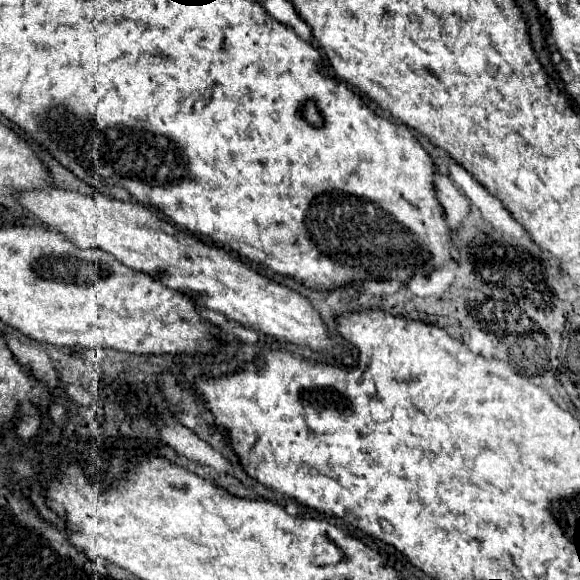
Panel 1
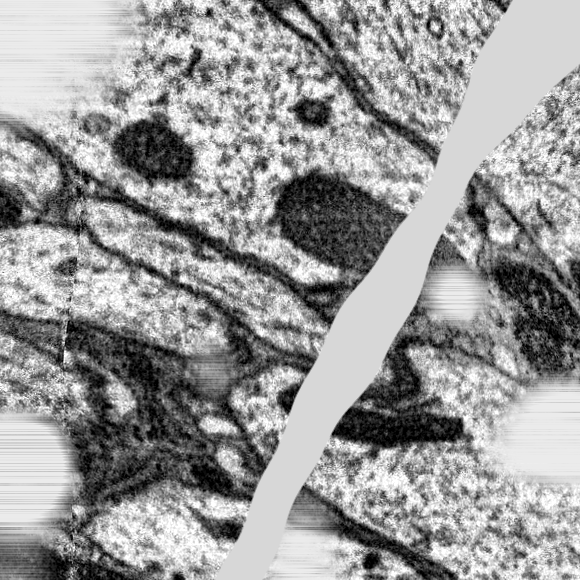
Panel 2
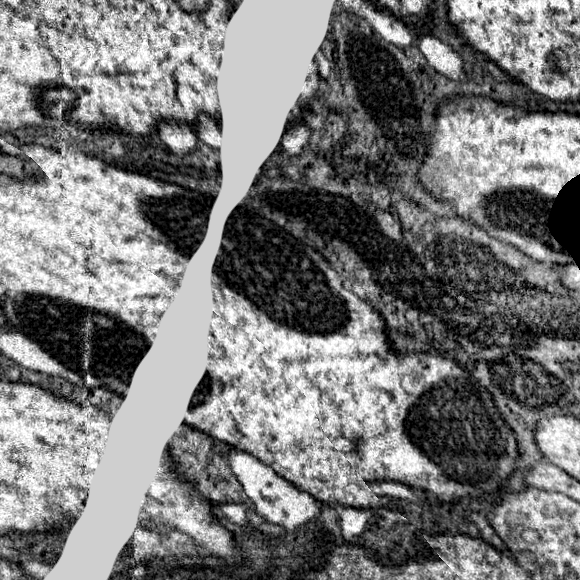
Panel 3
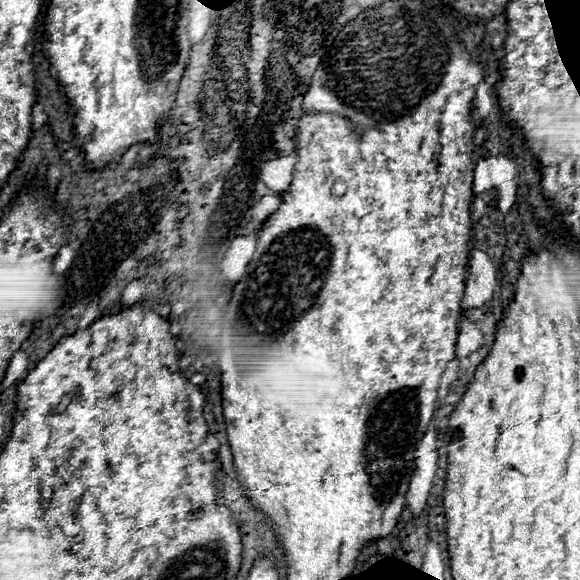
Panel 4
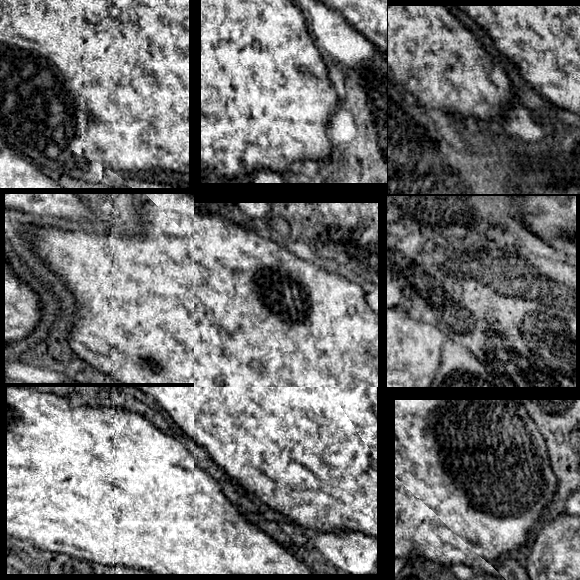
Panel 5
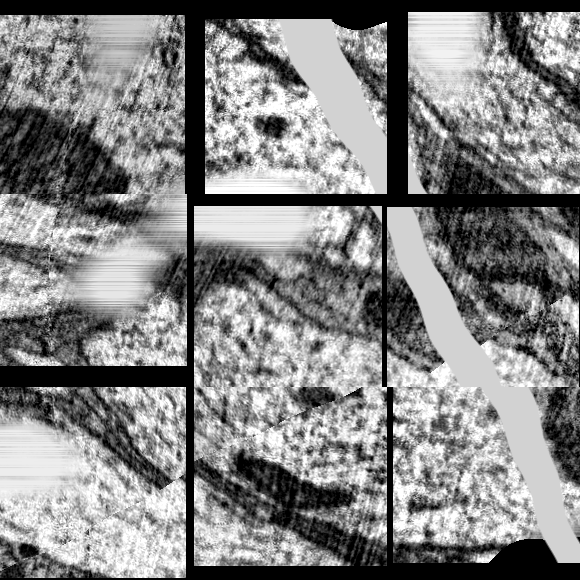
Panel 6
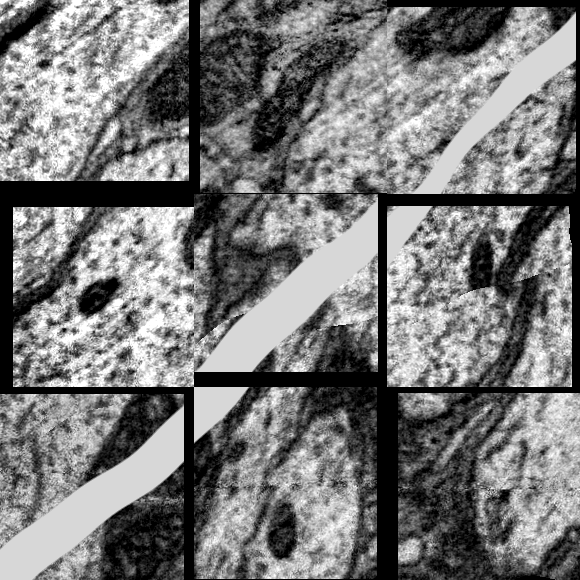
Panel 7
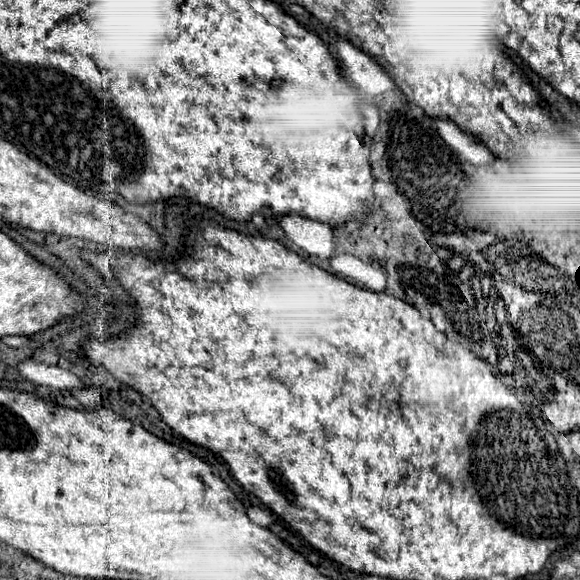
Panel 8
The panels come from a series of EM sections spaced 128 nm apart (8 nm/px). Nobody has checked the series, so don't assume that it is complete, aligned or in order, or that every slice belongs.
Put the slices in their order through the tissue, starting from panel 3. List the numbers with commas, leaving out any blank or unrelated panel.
3, 4, 5, 8, 6, 7, 1, 2

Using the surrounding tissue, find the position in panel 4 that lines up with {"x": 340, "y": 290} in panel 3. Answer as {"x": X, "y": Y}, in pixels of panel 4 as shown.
{"x": 286, "y": 231}

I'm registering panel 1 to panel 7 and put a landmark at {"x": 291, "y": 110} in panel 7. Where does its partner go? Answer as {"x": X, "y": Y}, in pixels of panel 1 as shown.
{"x": 463, "y": 316}

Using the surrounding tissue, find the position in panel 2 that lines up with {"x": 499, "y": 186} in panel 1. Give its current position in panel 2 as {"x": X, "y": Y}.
{"x": 508, "y": 191}

